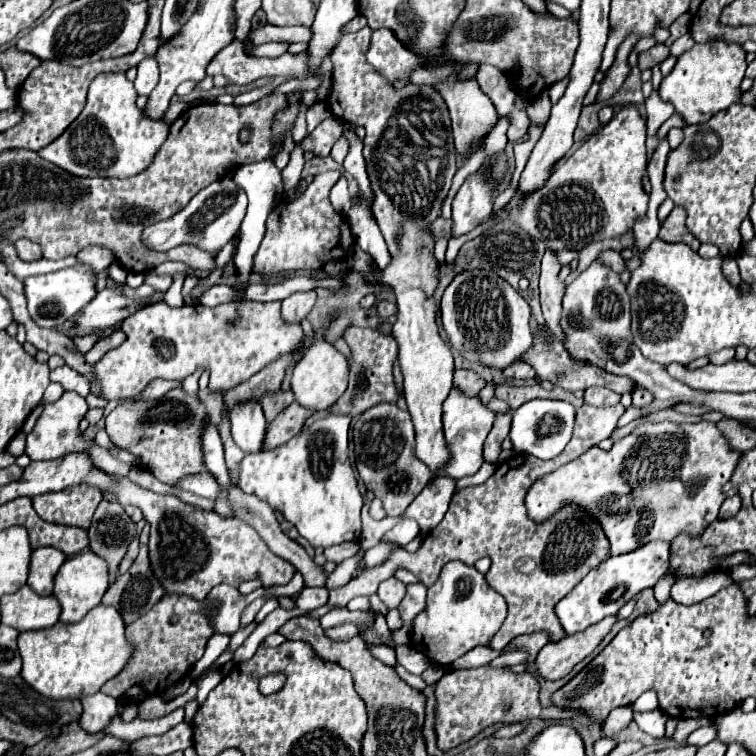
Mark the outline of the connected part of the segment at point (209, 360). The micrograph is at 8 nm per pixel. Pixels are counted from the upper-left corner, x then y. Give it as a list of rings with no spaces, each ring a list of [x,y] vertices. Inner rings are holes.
[[[164,301],[152,303],[136,315],[130,315],[124,321],[124,333],[126,341],[106,351],[104,357],[92,365],[94,379],[100,387],[100,397],[104,399],[136,399],[140,391],[156,377],[162,379],[186,379],[190,373],[202,369],[210,371],[210,393],[224,393],[236,387],[238,383],[244,383],[244,379],[250,379],[256,375],[256,371],[262,371],[268,367],[268,363],[274,363],[280,359],[280,355],[296,355],[304,343],[304,331],[300,325],[284,323],[280,317],[280,301],[270,303],[256,303],[256,301],[236,301],[236,303],[224,303],[218,307],[206,307],[206,305],[184,305],[180,309],[168,307]]]

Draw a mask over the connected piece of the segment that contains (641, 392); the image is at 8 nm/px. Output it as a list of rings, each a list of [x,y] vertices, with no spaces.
[[[638,387],[634,393],[632,393],[632,405],[634,407],[646,407],[646,405],[650,405],[652,403],[652,393],[650,391],[646,391],[644,387]]]

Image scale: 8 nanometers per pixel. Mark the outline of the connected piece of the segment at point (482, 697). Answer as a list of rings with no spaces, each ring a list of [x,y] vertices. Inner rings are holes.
[[[490,665],[476,669],[454,669],[446,673],[436,687],[438,699],[438,747],[448,751],[462,741],[468,741],[484,727],[492,723],[518,723],[534,717],[542,717],[542,707],[538,703],[538,681],[534,673],[510,673],[504,669],[494,669]],[[534,681],[534,683],[526,683]]]

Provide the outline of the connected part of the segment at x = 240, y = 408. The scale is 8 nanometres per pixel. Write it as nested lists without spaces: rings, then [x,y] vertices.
[[[240,403],[230,411],[232,439],[244,453],[264,451],[264,431],[268,427],[260,403]]]

